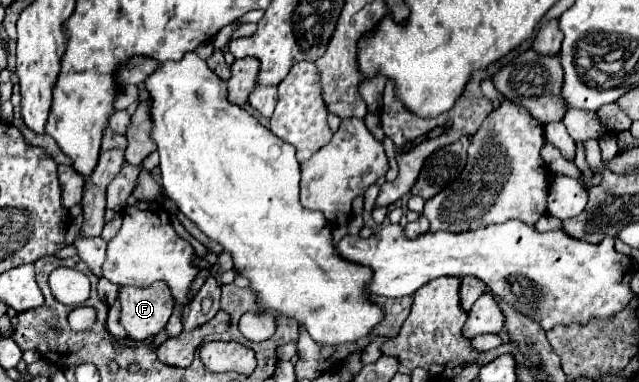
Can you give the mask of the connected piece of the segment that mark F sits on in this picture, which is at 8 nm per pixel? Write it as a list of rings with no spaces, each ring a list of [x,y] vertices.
[[[153,282],[149,286],[121,288],[121,324],[127,336],[143,340],[165,328],[173,312],[173,294],[167,282]]]

